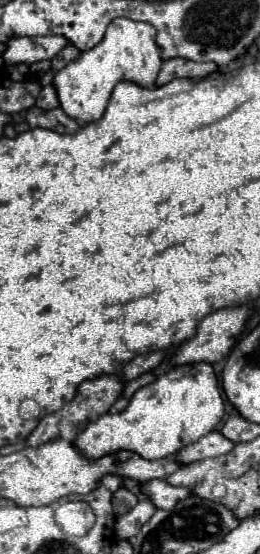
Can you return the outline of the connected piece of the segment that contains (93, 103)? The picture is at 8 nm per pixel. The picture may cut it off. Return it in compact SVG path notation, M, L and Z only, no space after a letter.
M127 17L115 19L109 25L101 43L97 43L89 51L83 51L67 67L55 73L53 85L57 89L61 109L77 121L91 123L101 119L107 109L111 91L119 81L133 81L141 87L153 87L159 67L163 63L161 49L155 43L155 35L157 31L149 23L133 21Z

